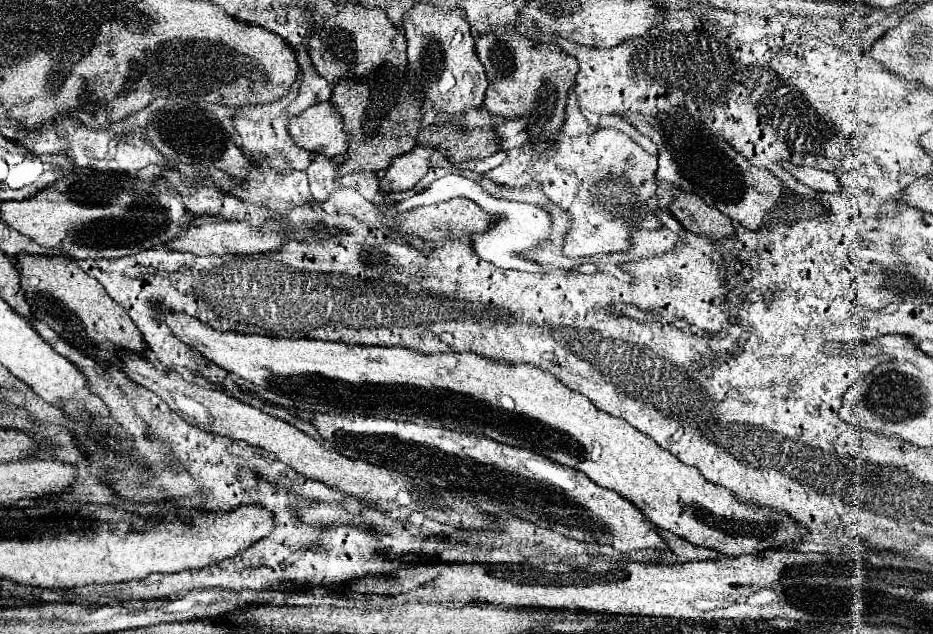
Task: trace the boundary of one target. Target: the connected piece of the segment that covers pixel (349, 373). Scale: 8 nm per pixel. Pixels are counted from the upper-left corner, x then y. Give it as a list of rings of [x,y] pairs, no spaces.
[[[161,311],[159,317],[173,329],[173,333],[185,341],[187,345],[191,345],[193,349],[197,349],[203,357],[207,357],[209,361],[217,363],[219,367],[235,373],[237,377],[257,385],[259,389],[263,391],[271,391],[271,393],[277,393],[277,395],[283,395],[283,397],[289,397],[293,401],[303,401],[303,403],[323,403],[329,411],[335,411],[335,413],[353,413],[353,415],[373,415],[373,417],[391,417],[391,419],[401,419],[405,417],[407,421],[413,421],[413,423],[423,423],[423,425],[441,425],[441,427],[465,427],[469,431],[483,431],[485,437],[489,439],[495,439],[499,443],[505,443],[505,445],[513,445],[513,447],[523,447],[523,449],[533,449],[535,453],[541,453],[545,457],[549,457],[551,461],[557,461],[561,465],[567,465],[567,467],[573,467],[573,469],[579,469],[581,473],[585,473],[593,483],[601,485],[603,489],[611,489],[611,491],[617,491],[621,497],[633,501],[633,505],[637,505],[645,517],[649,521],[653,521],[657,527],[661,529],[667,529],[675,535],[679,535],[681,539],[697,545],[697,547],[707,547],[707,549],[715,549],[719,553],[723,553],[725,557],[739,557],[739,555],[761,555],[765,553],[767,549],[779,549],[781,545],[791,545],[791,543],[799,543],[803,539],[803,535],[807,535],[807,529],[801,527],[799,523],[795,523],[785,511],[777,511],[777,509],[771,509],[771,507],[759,507],[755,503],[743,503],[743,501],[737,501],[735,495],[721,487],[721,485],[715,485],[711,481],[707,481],[701,471],[697,467],[691,467],[691,465],[685,465],[681,463],[677,457],[673,457],[669,451],[665,451],[663,447],[659,447],[651,437],[643,435],[641,431],[635,431],[627,421],[621,421],[617,417],[611,417],[607,413],[601,413],[599,409],[593,407],[593,403],[581,395],[581,393],[573,393],[571,389],[565,389],[565,385],[561,385],[551,373],[543,371],[543,369],[537,369],[537,367],[531,367],[531,365],[505,365],[505,363],[497,363],[497,361],[489,361],[489,359],[483,359],[483,357],[477,357],[475,353],[439,353],[439,355],[421,355],[417,351],[409,351],[409,349],[401,349],[401,347],[359,347],[359,345],[345,345],[345,343],[327,343],[327,341],[315,341],[315,339],[273,339],[273,337],[263,337],[263,335],[241,335],[241,333],[221,333],[221,331],[215,331],[211,327],[207,327],[205,323],[201,321],[195,321],[193,317],[185,315],[185,313],[169,313],[169,311]]]

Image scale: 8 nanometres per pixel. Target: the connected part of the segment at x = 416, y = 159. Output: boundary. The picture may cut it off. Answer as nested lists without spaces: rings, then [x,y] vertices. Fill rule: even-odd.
[[[415,147],[405,157],[395,157],[389,169],[381,177],[381,191],[395,193],[395,191],[409,191],[415,183],[427,173],[429,169],[429,149]]]

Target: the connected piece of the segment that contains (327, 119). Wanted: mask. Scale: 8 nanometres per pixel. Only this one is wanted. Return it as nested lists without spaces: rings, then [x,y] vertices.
[[[329,101],[311,105],[301,115],[291,117],[287,121],[287,131],[295,145],[311,153],[325,157],[345,153],[345,131],[341,129],[341,117],[329,109]]]

